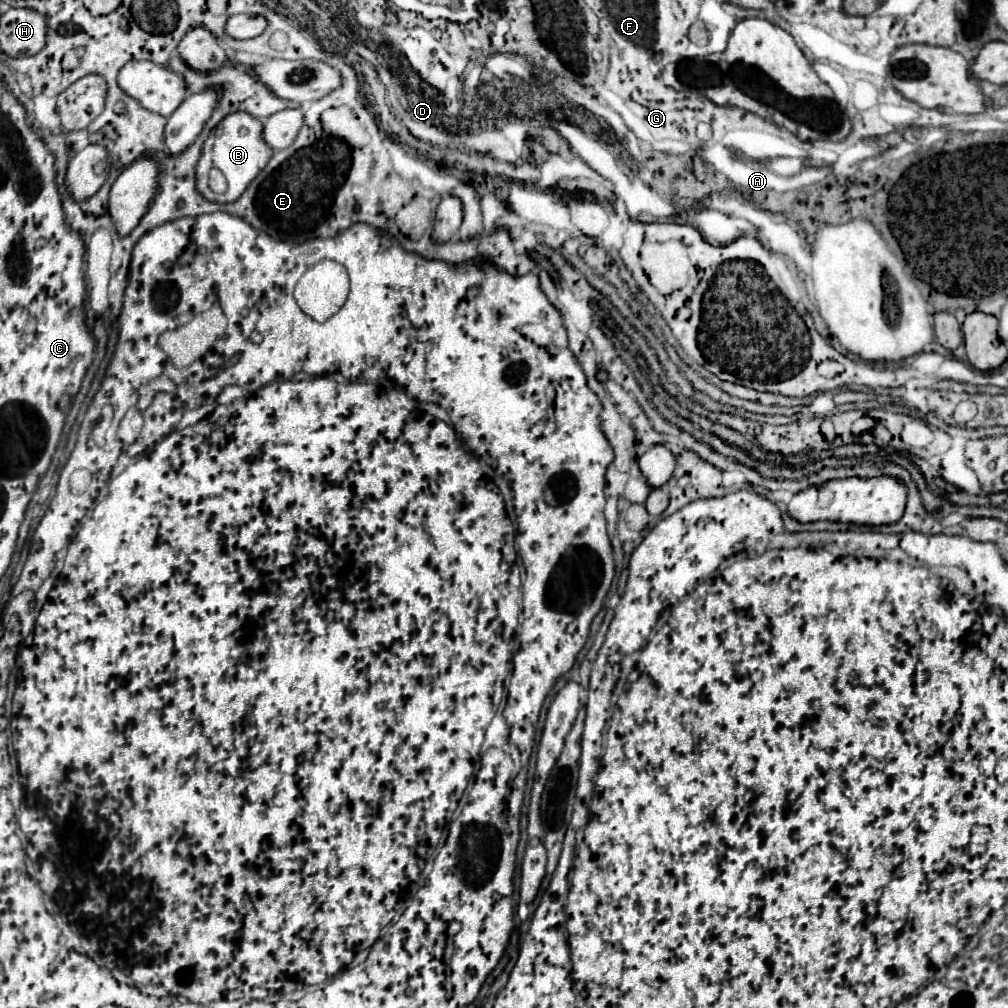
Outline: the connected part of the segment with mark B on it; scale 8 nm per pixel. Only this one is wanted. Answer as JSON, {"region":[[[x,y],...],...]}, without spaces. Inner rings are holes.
{"region":[[[233,112],[229,116],[225,116],[209,134],[209,138],[203,144],[201,150],[201,158],[197,164],[197,190],[211,202],[235,202],[245,188],[255,180],[255,176],[267,166],[273,150],[267,146],[267,142],[263,140],[263,122],[247,112]],[[211,168],[219,168],[229,186],[225,194],[215,194],[209,190],[207,180],[209,180],[209,170]]]}

